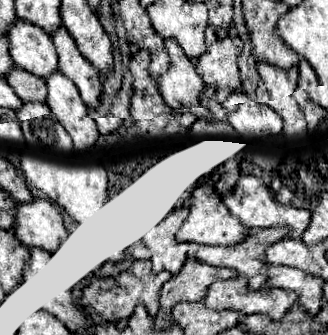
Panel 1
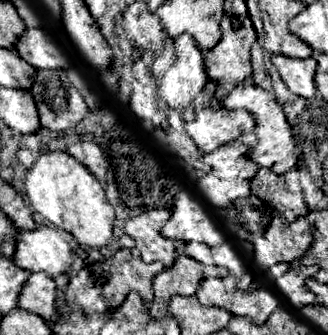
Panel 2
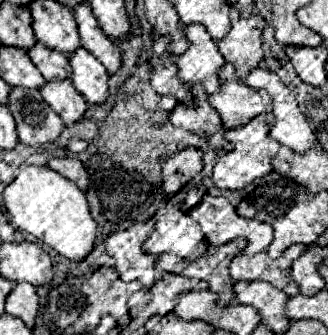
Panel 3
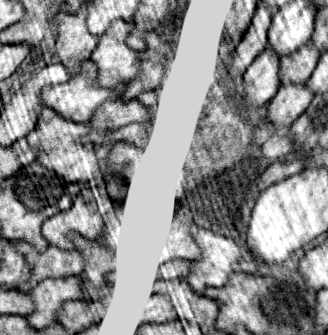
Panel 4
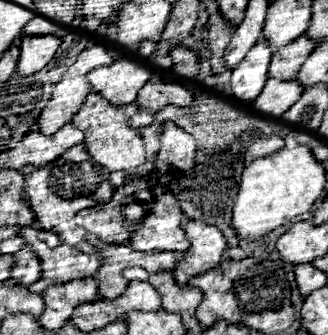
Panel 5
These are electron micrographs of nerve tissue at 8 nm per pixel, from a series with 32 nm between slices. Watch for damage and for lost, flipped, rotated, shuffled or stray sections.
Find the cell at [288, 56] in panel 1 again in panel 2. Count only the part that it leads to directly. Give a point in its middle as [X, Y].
[278, 9]

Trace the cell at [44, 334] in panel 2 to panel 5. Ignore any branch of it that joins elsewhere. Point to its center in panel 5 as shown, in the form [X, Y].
[323, 315]

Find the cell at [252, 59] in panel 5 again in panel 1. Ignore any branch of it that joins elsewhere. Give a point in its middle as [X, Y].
[66, 104]

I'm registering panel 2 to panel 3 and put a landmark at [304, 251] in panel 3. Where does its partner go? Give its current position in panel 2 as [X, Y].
[285, 269]

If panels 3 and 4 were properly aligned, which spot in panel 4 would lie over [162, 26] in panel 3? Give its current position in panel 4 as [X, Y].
[148, 20]

